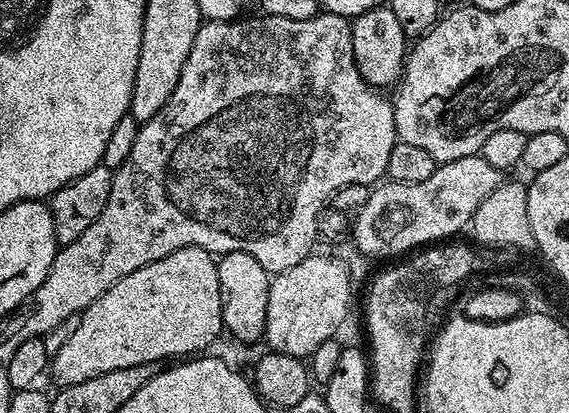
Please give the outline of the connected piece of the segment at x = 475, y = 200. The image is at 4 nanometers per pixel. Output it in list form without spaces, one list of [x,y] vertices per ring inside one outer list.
[[[479,153],[439,165],[436,173],[428,181],[420,181],[420,185],[379,182],[352,221],[352,240],[374,259],[386,259],[389,255],[402,257],[423,245],[449,240],[457,236],[454,234],[461,227],[462,230],[469,228],[480,201],[503,181],[503,172],[492,169]]]

